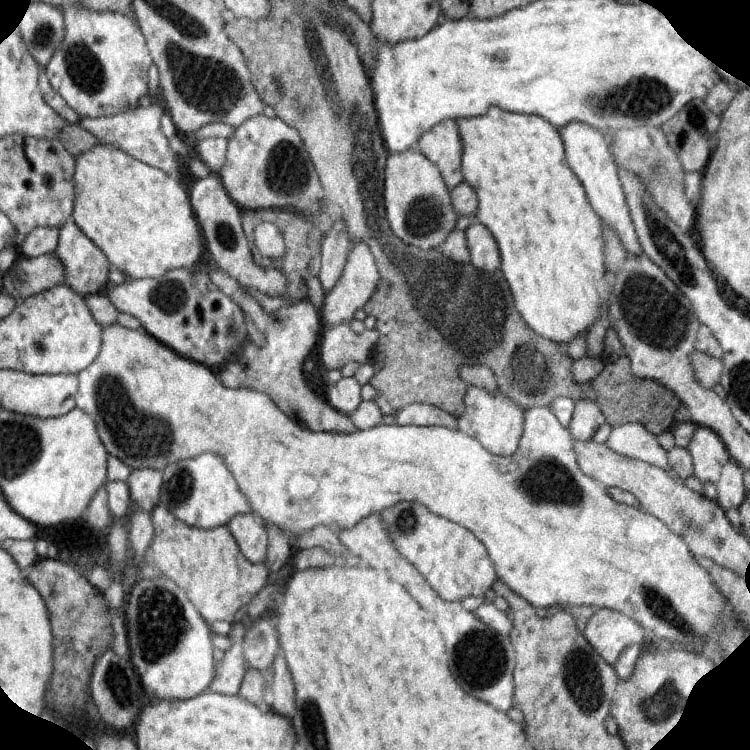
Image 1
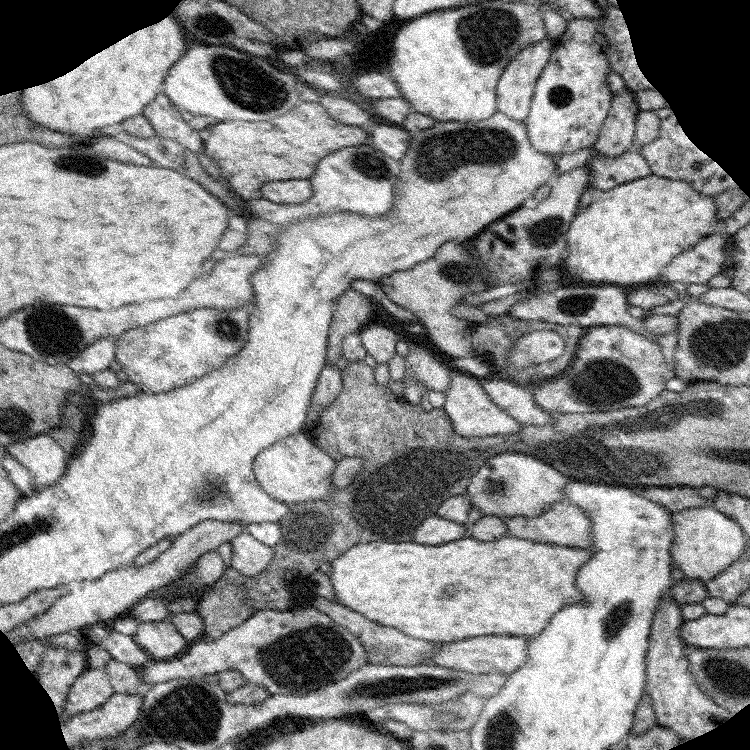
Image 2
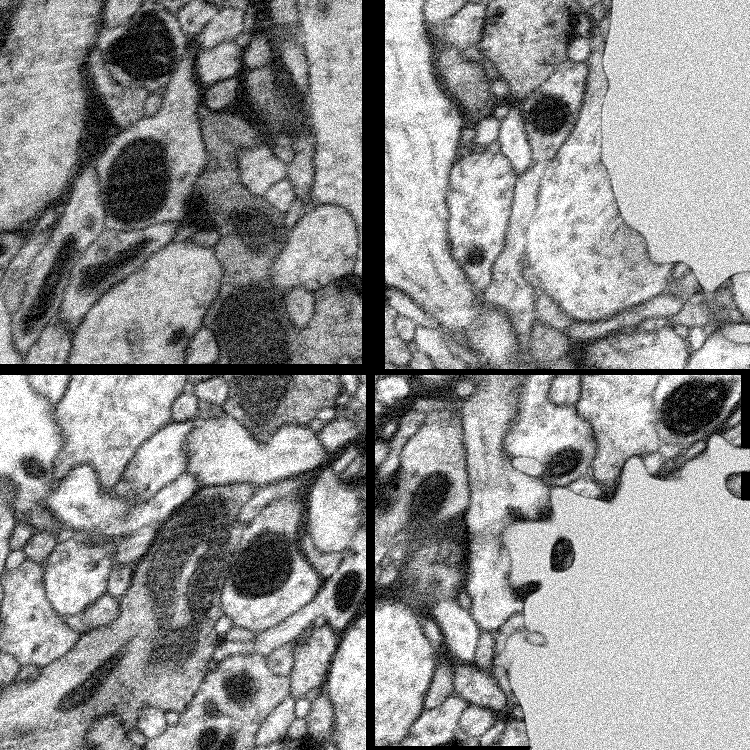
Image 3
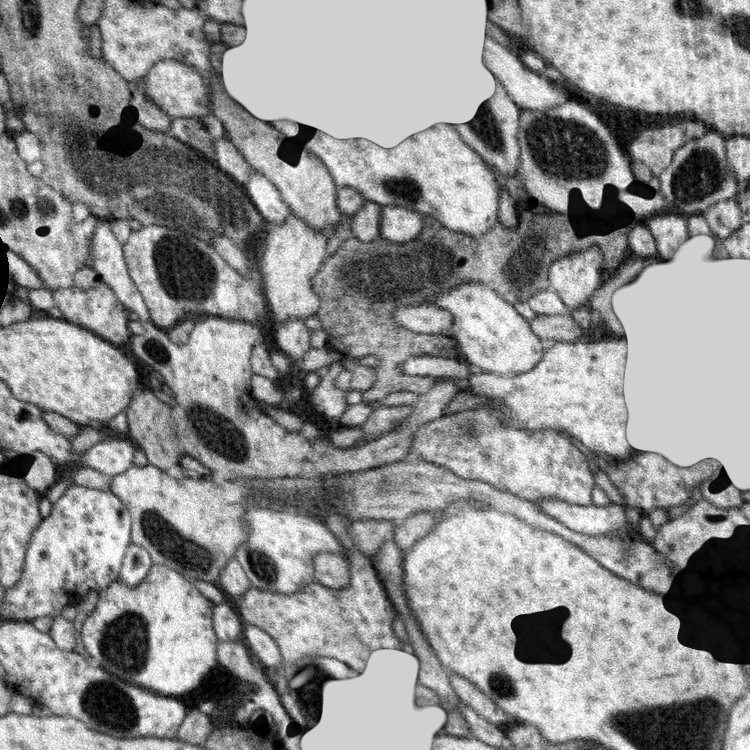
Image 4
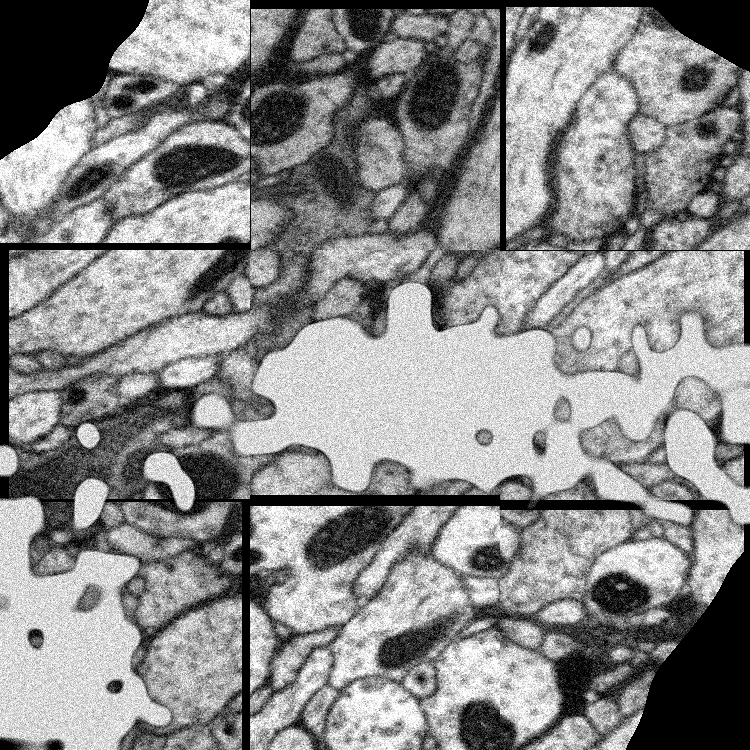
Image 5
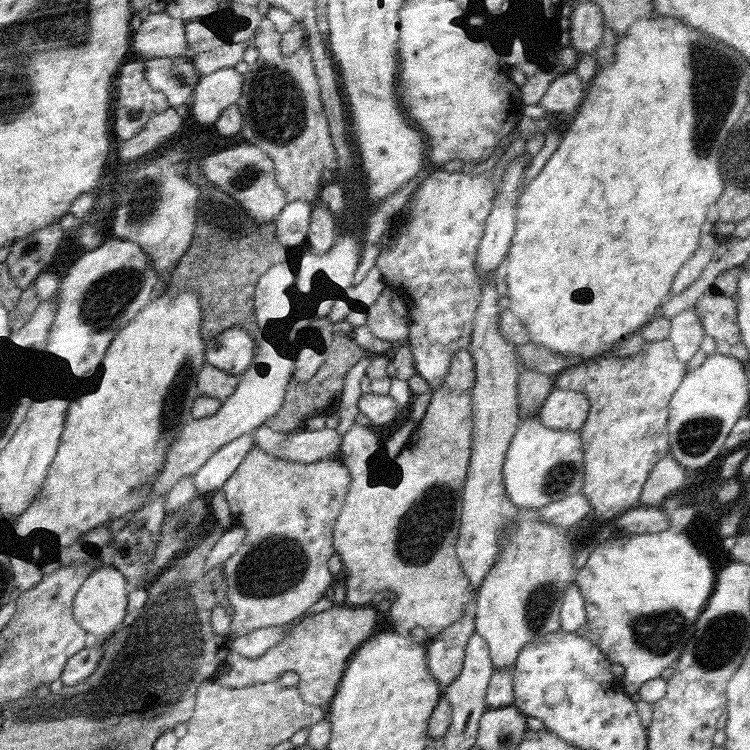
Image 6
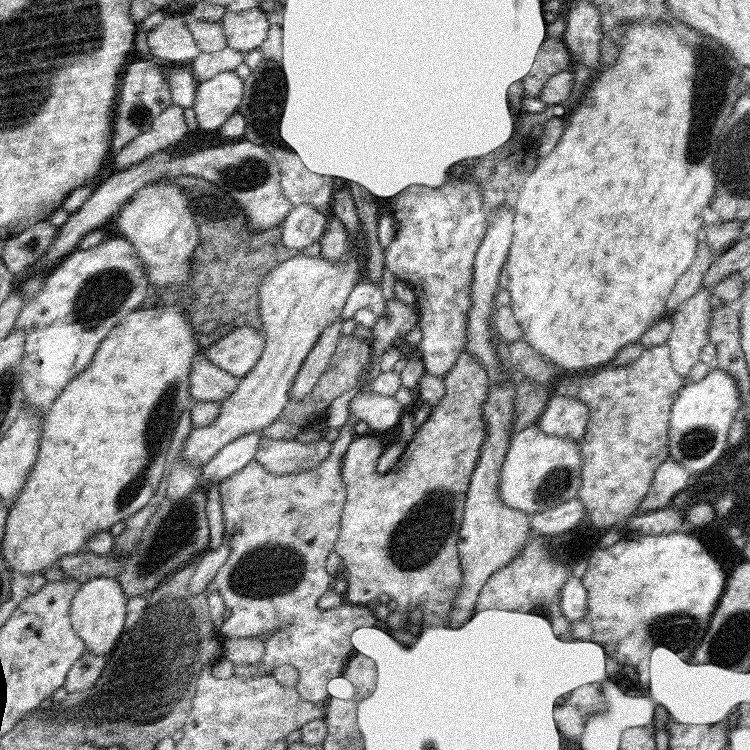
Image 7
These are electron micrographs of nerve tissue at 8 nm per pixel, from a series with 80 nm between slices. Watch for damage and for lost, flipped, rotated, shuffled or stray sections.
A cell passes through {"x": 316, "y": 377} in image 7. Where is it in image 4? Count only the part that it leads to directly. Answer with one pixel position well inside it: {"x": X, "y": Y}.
{"x": 426, "y": 319}

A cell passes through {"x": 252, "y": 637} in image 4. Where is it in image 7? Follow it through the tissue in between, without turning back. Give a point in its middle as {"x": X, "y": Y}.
{"x": 671, "y": 478}

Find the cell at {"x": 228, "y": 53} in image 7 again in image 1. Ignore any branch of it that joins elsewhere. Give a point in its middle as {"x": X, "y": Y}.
{"x": 729, "y": 494}

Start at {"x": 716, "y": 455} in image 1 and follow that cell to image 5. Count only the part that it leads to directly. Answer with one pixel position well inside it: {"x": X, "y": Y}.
{"x": 395, "y": 56}

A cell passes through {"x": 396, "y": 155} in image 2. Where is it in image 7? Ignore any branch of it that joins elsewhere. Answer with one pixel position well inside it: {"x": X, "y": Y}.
{"x": 565, "y": 517}

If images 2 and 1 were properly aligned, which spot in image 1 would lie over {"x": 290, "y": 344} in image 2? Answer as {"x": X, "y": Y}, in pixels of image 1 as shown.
{"x": 392, "y": 463}

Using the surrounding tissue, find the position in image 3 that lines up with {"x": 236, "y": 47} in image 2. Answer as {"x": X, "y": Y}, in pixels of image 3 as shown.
{"x": 735, "y": 405}

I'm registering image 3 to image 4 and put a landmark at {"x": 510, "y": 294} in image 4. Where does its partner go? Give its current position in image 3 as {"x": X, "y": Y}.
{"x": 273, "y": 238}

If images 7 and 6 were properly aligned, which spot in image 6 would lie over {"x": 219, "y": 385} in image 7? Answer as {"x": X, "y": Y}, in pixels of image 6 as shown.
{"x": 221, "y": 381}

